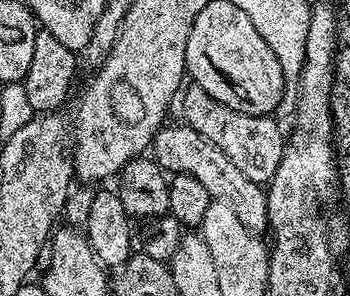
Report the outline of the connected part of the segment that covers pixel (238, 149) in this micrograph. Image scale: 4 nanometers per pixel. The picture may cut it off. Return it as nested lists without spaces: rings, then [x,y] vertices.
[[[189,84],[180,113],[185,113],[184,125],[195,128],[219,152],[224,152],[228,158],[238,166],[239,172],[247,176],[247,180],[255,180],[267,184],[275,176],[279,168],[279,160],[283,160],[283,152],[287,141],[286,131],[281,131],[281,126],[276,122],[276,117],[263,114],[244,114],[235,108],[227,108],[219,104],[203,88]]]

